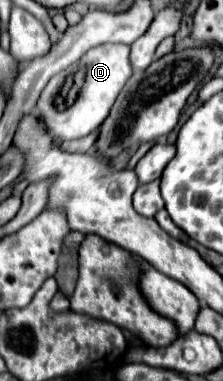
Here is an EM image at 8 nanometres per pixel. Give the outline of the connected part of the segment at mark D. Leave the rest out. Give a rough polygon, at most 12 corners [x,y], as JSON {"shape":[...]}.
{"shape":[[95,46],[55,74],[37,110],[63,140],[103,124],[131,46]]}

